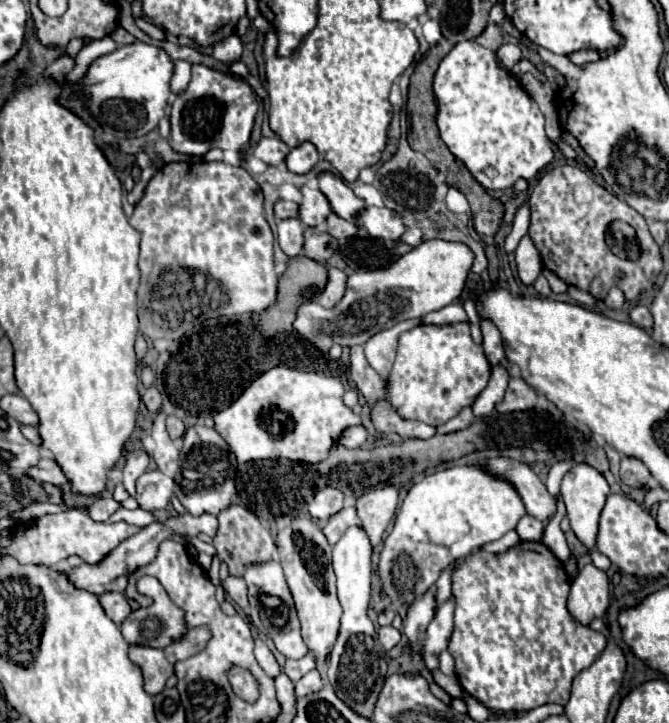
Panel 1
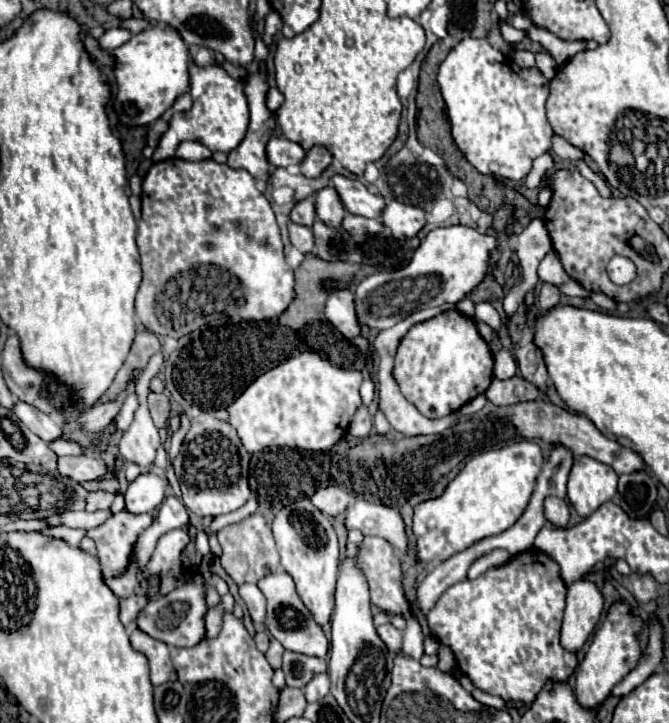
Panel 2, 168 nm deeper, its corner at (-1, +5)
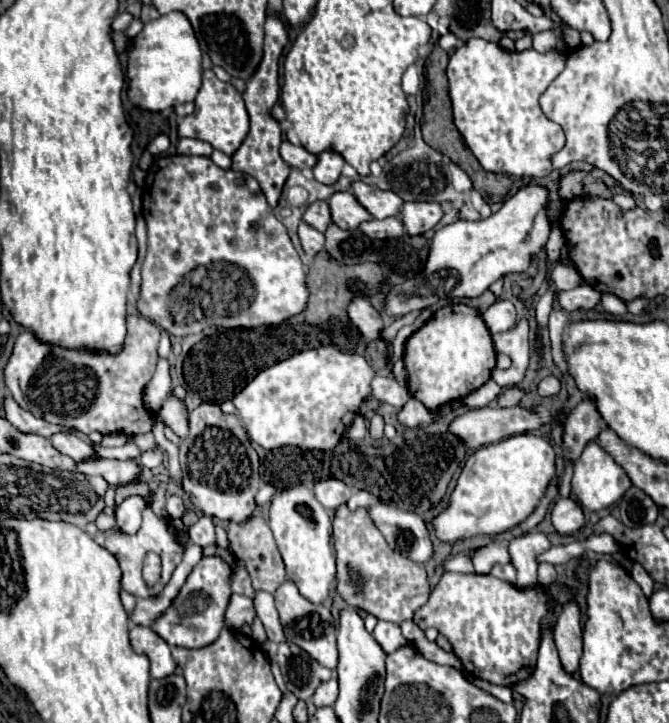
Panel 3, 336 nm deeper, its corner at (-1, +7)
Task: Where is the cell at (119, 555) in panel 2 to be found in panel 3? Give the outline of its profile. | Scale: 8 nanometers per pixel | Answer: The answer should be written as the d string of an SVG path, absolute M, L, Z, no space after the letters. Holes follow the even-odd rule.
M150 507L144 509L144 523L142 523L142 527L140 527L138 533L134 533L134 535L124 535L124 533L120 533L118 529L110 529L110 531L106 533L106 543L104 543L104 547L118 559L118 563L120 563L120 567L122 567L122 573L124 573L124 575L122 575L122 589L128 591L128 593L132 593L134 597L156 597L156 595L166 587L172 571L174 571L174 569L178 567L178 563L182 561L182 555L184 555L184 549L186 549L186 545L180 543L180 539L176 537L176 533L170 531L170 523L158 519ZM146 551L156 551L156 553L162 557L162 579L160 579L160 583L156 583L154 587L148 587L148 585L144 583L144 579L142 579L142 555L144 555Z

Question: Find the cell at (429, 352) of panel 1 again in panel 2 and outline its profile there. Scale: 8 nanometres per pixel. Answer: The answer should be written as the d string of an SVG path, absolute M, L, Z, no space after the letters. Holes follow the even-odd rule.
M448 309L424 323L414 325L400 341L394 375L400 385L402 395L416 405L416 409L428 419L440 419L478 393L484 393L492 381L492 351L488 343L480 337L474 321L460 315L456 309Z

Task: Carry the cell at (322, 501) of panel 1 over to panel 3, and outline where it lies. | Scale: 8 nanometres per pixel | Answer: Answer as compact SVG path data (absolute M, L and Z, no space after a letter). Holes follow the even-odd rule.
M322 479L314 485L314 495L316 499L326 507L326 509L338 509L342 503L346 503L352 495L352 487L348 487L340 479Z

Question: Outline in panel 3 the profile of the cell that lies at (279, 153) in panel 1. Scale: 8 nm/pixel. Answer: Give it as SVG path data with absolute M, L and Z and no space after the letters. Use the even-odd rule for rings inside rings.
M282 141L282 147L280 147L280 155L282 159L294 167L294 169L312 169L318 161L316 155L308 153L304 147L298 147L298 145L292 145L290 141Z

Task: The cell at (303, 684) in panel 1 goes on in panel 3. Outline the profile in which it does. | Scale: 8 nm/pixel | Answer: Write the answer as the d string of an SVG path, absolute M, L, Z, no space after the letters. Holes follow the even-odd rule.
M332 677L330 681L322 683L316 693L314 693L314 705L316 707L324 707L324 705L334 705L334 701L338 699L338 681L336 677Z

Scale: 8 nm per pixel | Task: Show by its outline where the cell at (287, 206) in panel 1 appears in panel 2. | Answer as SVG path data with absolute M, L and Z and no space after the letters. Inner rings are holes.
M302 199L298 201L292 211L290 211L290 219L294 223L300 223L300 225L306 225L306 227L312 227L314 219L316 219L316 211L314 211L314 199Z

